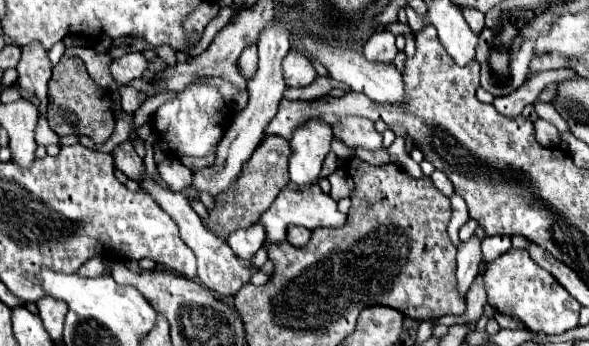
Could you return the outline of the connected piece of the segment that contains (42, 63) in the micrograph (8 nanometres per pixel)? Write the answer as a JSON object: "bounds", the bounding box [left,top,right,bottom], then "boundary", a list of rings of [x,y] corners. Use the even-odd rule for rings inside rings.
{"bounds":[16,42,52,106],"boundary":[[[32,42],[22,46],[22,58],[16,66],[18,70],[18,84],[30,92],[36,94],[42,104],[46,106],[46,84],[52,76],[52,66],[48,60],[48,50],[40,42]]]}

